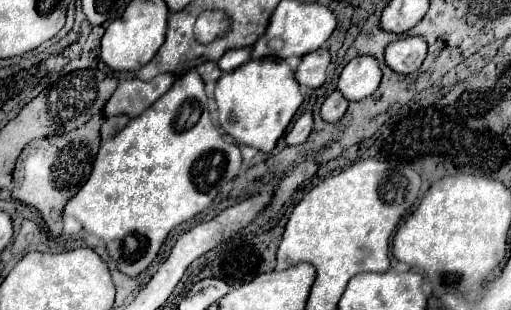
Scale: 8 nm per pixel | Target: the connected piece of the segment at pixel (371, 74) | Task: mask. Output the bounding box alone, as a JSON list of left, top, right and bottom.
[338,56,382,100]

